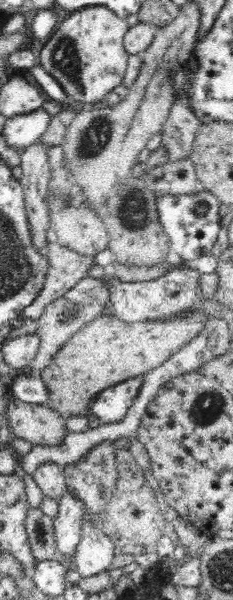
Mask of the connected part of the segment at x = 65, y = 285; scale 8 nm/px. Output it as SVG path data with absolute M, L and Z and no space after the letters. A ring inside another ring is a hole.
M50 238L48 240L46 254L49 271L45 278L45 286L39 291L37 298L25 308L23 320L41 318L48 304L77 286L83 278L88 277L88 271L97 265L94 257L83 256L60 244L54 244Z

